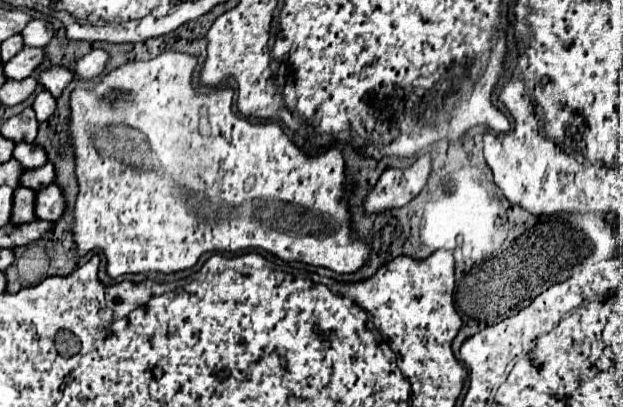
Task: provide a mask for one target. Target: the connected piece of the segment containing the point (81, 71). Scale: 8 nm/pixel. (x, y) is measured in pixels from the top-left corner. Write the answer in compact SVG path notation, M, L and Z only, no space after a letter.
M91 50L87 56L83 56L83 58L73 66L73 70L75 70L75 74L77 74L79 78L89 80L89 78L99 76L99 74L103 72L103 68L107 66L107 62L109 62L109 54L107 54L105 50Z

